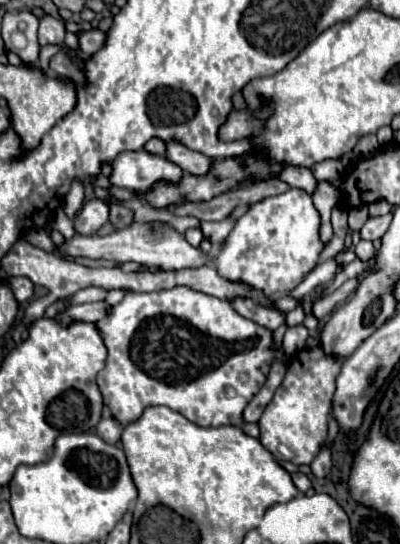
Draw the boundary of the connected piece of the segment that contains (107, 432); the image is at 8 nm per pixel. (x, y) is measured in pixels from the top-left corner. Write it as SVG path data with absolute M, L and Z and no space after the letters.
M115 418L101 420L101 422L97 424L97 436L103 438L105 442L109 442L109 444L119 444L121 434L123 434L123 426L121 426Z

